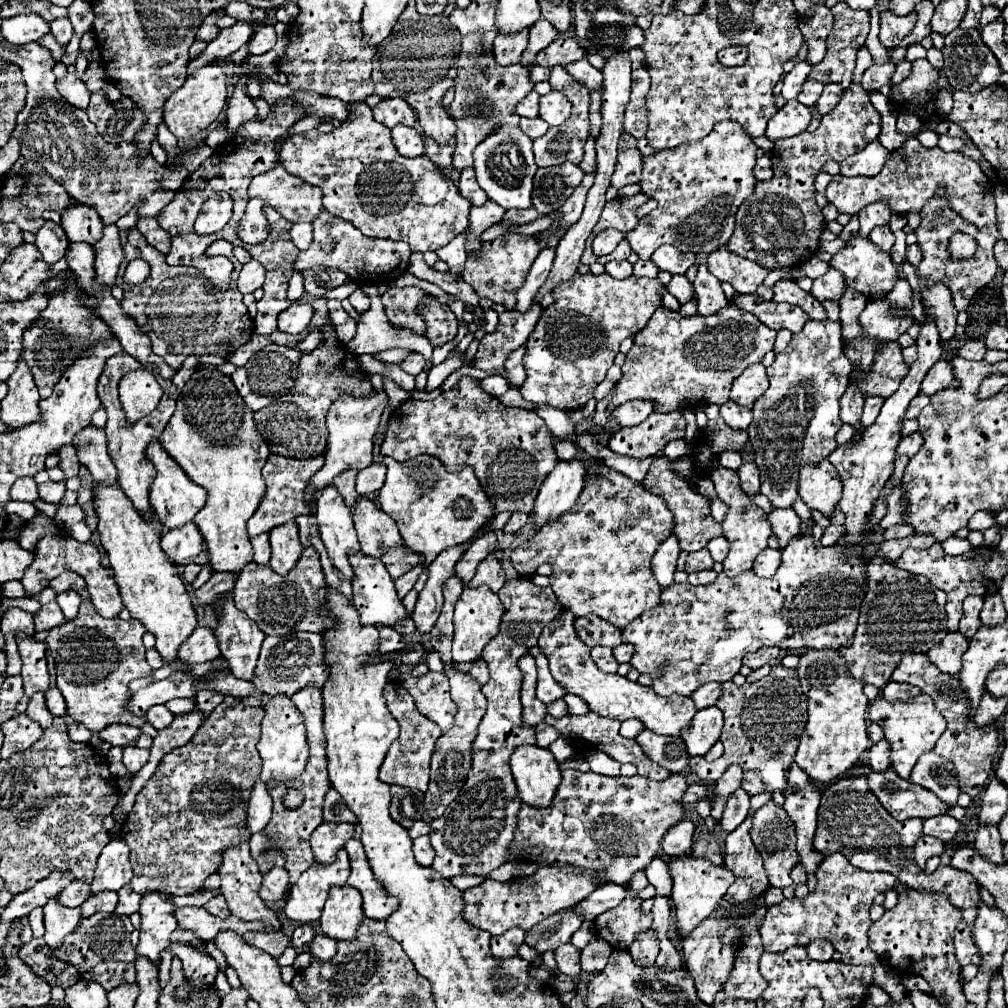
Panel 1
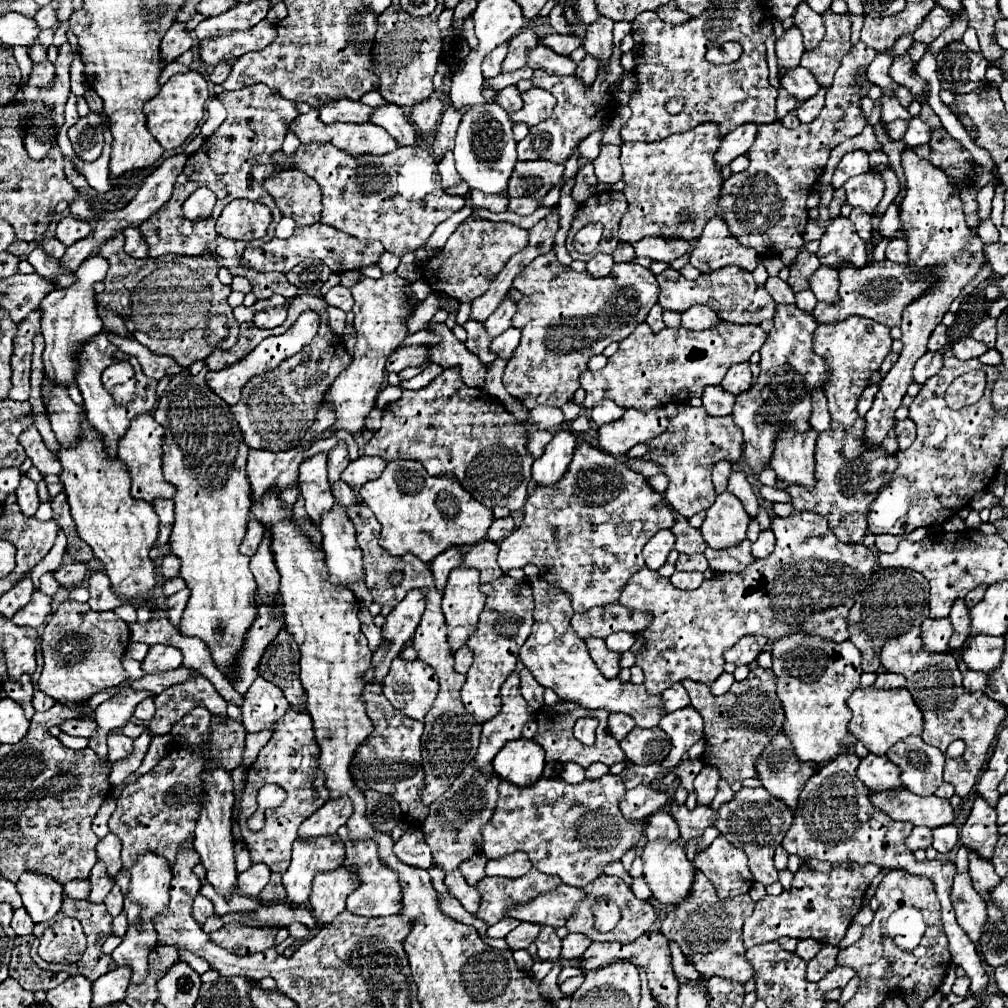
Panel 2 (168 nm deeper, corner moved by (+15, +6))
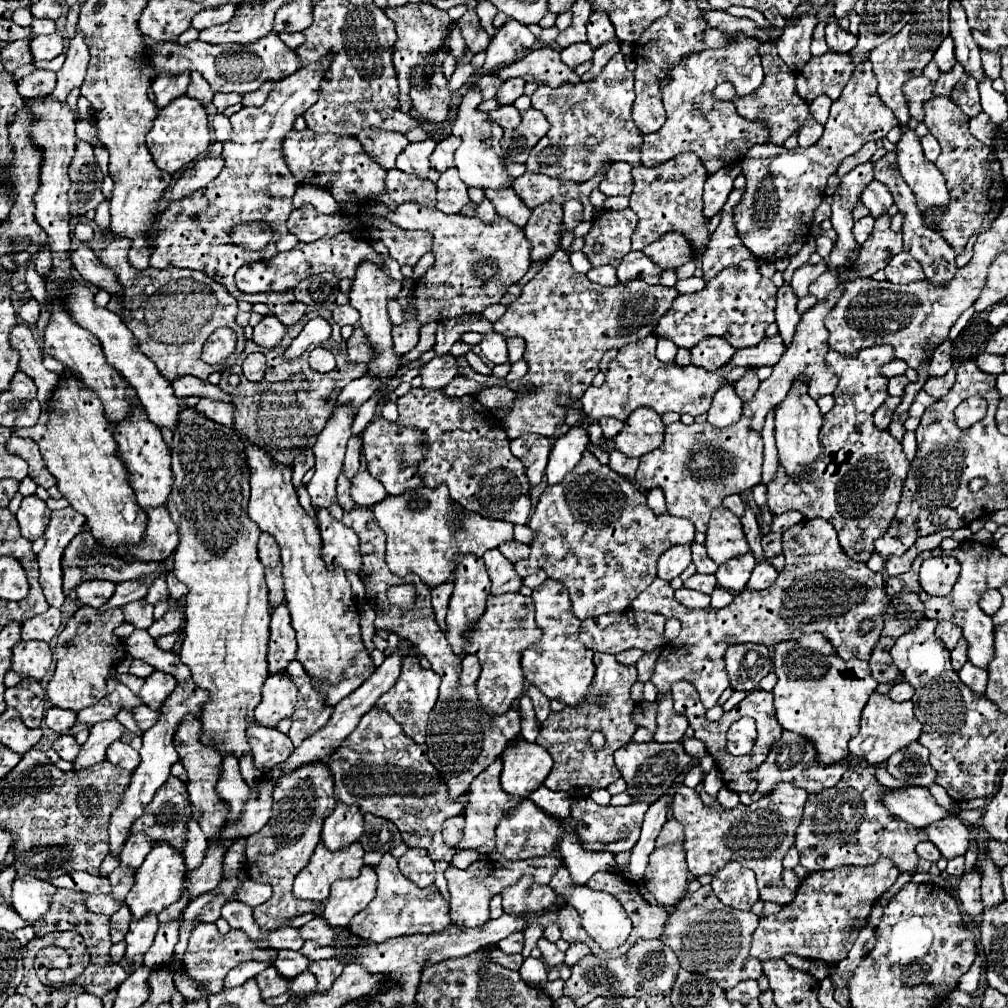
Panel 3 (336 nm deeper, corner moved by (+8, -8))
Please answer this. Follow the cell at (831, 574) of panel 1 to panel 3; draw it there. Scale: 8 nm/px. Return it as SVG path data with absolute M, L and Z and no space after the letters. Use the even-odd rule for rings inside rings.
M804 518L800 524L788 528L782 534L782 550L786 566L776 582L766 590L742 590L726 608L688 610L676 602L672 586L660 578L632 600L632 610L660 612L666 618L678 618L682 622L678 638L668 642L656 660L658 664L650 682L656 686L658 694L666 694L674 682L686 680L698 690L704 708L712 708L728 688L728 672L722 666L722 658L732 644L758 642L776 646L784 640L796 640L806 632L820 632L836 648L842 660L870 658L870 652L880 638L882 612L888 604L884 574L872 572L864 562L848 558L844 550L840 550L836 530L822 518ZM864 620L874 624L868 634L858 630Z

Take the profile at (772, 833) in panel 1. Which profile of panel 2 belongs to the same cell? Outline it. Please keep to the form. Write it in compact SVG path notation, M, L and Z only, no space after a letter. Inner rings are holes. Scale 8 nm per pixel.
M763 786L741 788L719 810L713 810L711 806L695 806L693 810L689 810L685 804L677 806L675 800L671 800L669 806L671 806L671 814L675 816L675 822L679 826L683 842L689 842L689 840L701 836L707 826L715 826L733 846L741 848L749 856L749 868L751 868L755 882L761 882L765 886L777 882L777 868L773 866L773 852L781 844L783 836L787 834L787 830L791 826L793 810L785 802L781 802L773 794L769 794Z

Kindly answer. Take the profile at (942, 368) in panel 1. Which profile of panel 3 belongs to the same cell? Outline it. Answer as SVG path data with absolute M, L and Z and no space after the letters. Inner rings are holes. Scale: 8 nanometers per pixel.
M948 370L946 376L928 378L926 384L924 384L924 392L930 394L930 396L934 396L934 398L942 398L954 386L954 376L956 376L956 370Z

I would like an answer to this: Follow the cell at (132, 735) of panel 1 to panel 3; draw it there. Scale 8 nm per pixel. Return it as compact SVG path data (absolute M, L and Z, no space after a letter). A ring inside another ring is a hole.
M64 734L64 736L58 736L58 738L56 738L54 750L60 754L60 758L64 758L64 760L74 760L76 754L80 754L82 746L76 742L74 736Z

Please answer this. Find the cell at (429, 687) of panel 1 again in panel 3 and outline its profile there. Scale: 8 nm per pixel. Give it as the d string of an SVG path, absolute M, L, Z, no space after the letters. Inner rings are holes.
M408 654L404 664L402 664L402 672L400 678L396 680L396 684L380 696L380 700L376 702L378 708L388 710L388 714L402 724L404 732L408 736L412 736L416 742L424 742L424 730L426 730L426 722L428 722L428 714L432 712L436 700L438 700L438 688L440 688L440 676L434 670L424 670L418 664L418 658L414 654Z

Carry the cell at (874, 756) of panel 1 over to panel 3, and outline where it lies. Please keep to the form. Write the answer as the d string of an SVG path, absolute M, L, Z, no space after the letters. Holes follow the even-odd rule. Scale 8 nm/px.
M904 786L904 788L886 788L882 794L882 804L900 820L924 828L932 822L946 816L946 810L940 808L928 788Z

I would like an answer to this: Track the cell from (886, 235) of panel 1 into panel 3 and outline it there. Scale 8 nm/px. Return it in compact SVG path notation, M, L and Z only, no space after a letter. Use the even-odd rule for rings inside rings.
M864 216L864 218L856 220L854 230L852 230L856 242L858 242L858 244L864 244L864 242L868 240L868 236L872 234L872 228L874 228L874 218L872 218L872 216Z

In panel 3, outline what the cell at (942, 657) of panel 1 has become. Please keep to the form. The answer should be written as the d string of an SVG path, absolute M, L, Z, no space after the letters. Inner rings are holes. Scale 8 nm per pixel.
M940 622L938 628L936 628L936 636L946 644L948 650L954 650L960 636L962 636L962 630L956 626L956 624L950 624L950 622Z

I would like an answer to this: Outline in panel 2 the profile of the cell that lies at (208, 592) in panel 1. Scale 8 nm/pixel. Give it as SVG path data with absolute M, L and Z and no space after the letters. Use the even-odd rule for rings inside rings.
M181 590L173 596L169 596L165 600L165 606L167 606L167 618L173 626L179 626L179 620L181 620L181 614L183 614L183 608L187 604L187 598L189 598L189 590Z

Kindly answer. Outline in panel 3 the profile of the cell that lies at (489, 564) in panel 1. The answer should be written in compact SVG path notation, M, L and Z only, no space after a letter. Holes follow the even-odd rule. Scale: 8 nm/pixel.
M488 550L484 554L486 570L492 580L492 594L506 594L506 592L518 592L522 586L522 580L514 572L514 564L510 564L500 550Z

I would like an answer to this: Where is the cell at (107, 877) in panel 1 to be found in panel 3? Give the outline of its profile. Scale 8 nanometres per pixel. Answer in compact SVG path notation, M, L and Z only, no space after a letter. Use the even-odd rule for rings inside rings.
M136 834L136 836L128 836L122 852L120 852L120 864L128 866L130 870L138 870L140 864L144 862L146 854L152 848L152 840L146 834Z

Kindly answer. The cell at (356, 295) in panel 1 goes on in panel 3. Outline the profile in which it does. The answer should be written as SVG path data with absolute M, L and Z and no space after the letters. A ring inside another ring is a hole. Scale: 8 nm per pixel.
M346 304L346 306L336 306L334 310L332 310L332 318L334 318L334 322L338 324L338 326L346 326L346 324L356 324L358 322L358 310L356 308L352 308L350 304Z

